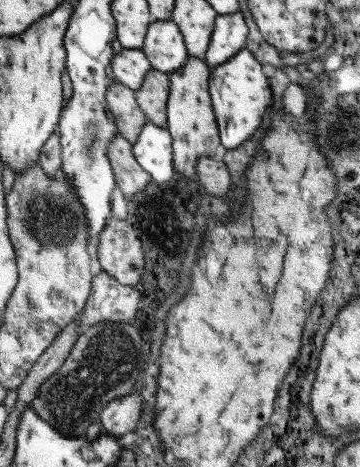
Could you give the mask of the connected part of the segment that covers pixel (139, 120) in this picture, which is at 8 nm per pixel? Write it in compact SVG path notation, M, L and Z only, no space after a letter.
M118 82L110 87L106 94L108 109L114 117L119 134L134 144L145 126L144 124L149 120L136 102L134 90L128 89L128 86Z

